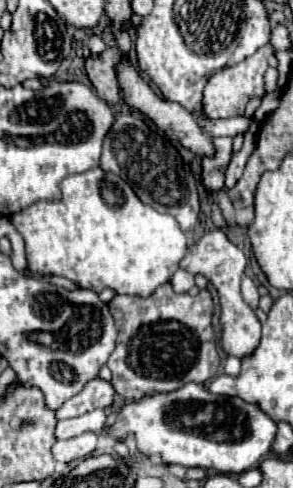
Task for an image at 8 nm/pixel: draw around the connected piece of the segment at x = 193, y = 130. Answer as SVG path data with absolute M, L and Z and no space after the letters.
M123 61L119 67L117 67L117 75L119 75L119 85L121 85L121 97L123 101L133 107L133 109L139 109L141 113L145 113L147 117L151 117L155 121L155 125L167 133L167 137L179 141L183 147L187 147L189 151L197 153L197 155L213 155L213 143L211 143L211 137L199 127L197 119L187 111L183 109L179 103L169 103L165 99L161 99L159 95L155 95L155 91L149 87L149 83L145 83L139 75L139 71L129 63L129 61Z

